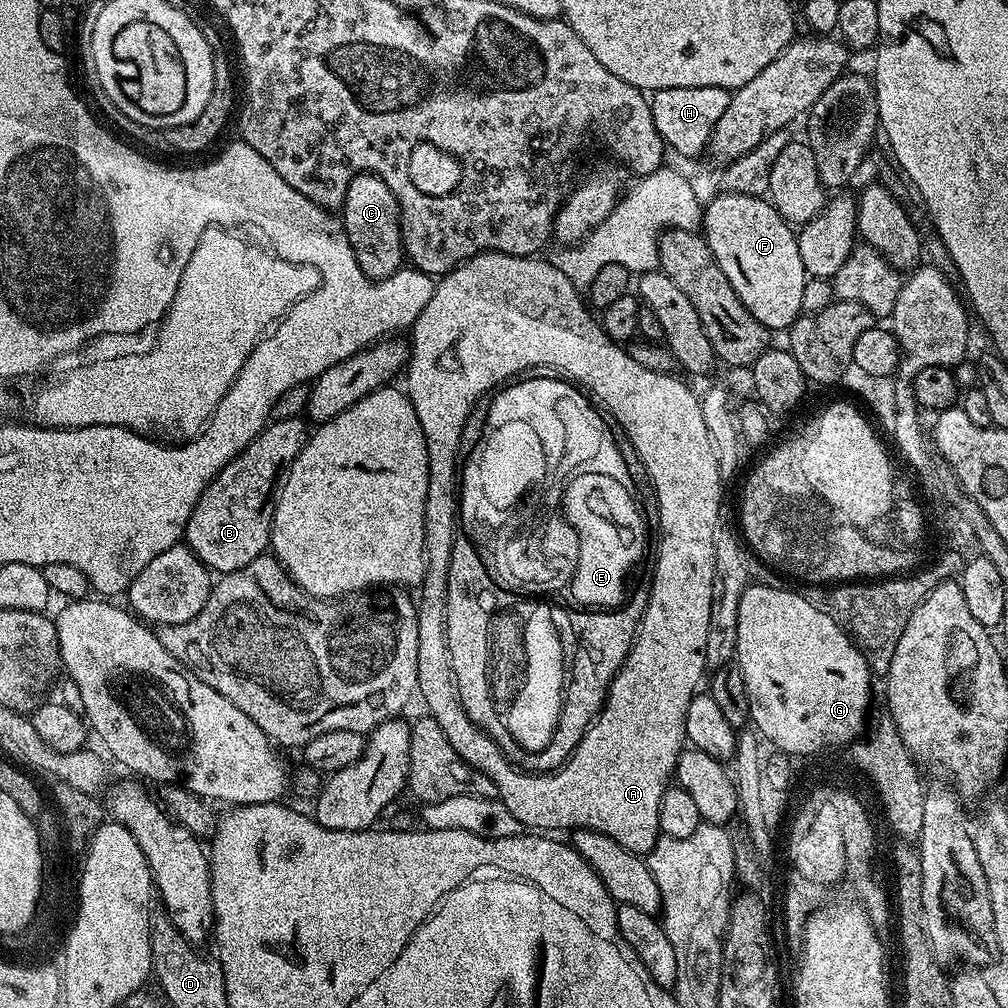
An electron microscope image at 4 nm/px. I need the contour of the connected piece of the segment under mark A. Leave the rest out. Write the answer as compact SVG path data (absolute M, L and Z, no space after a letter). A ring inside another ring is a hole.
M479 252L476 256L471 256L469 260L458 265L453 272L447 272L444 276L435 281L432 289L430 302L426 302L426 310L418 314L418 318L412 323L410 329L410 355L406 365L408 372L408 385L406 391L410 402L414 406L414 414L418 414L418 422L422 422L422 430L426 438L426 454L428 455L428 485L426 486L426 518L424 519L424 580L418 585L418 603L416 606L416 617L418 618L418 689L419 699L424 699L427 715L442 726L442 734L446 734L446 739L450 741L450 746L454 746L454 754L462 758L474 770L486 774L490 782L494 782L498 799L505 804L507 810L514 814L514 818L525 829L528 830L552 830L548 828L568 828L575 830L578 828L589 828L598 834L606 834L606 838L614 838L618 846L637 854L646 854L660 839L660 823L658 822L658 806L662 806L662 794L670 786L670 777L675 773L676 763L681 752L686 747L686 710L690 706L692 697L697 695L701 687L700 679L706 676L704 662L704 651L706 650L706 632L709 629L710 606L711 606L711 582L714 577L715 562L715 534L717 525L721 523L720 517L720 487L722 481L718 470L717 459L714 456L713 448L710 447L706 421L702 416L701 397L691 392L682 381L679 375L666 372L655 372L652 368L642 366L630 358L627 347L621 346L617 341L612 340L605 334L600 326L599 319L590 311L581 289L576 288L562 270L556 268L555 263L540 260L536 256L511 256L501 252ZM538 366L550 366L557 368L567 374L570 379L582 385L590 394L594 394L597 400L602 402L602 406L609 412L618 423L620 429L628 435L628 441L634 446L636 457L640 459L640 465L644 467L644 474L647 483L654 491L656 502L656 515L658 517L658 547L656 550L656 561L652 570L650 587L648 590L648 604L644 607L644 616L640 620L640 626L635 638L632 640L632 648L628 656L624 659L624 665L618 670L618 674L613 678L612 685L608 687L608 696L604 700L604 709L598 713L592 725L586 730L582 742L572 751L572 757L557 768L555 772L521 772L511 761L500 751L495 741L487 735L474 721L468 716L466 710L460 704L459 690L456 688L455 676L451 670L451 659L447 650L447 634L444 628L444 608L447 598L447 574L450 566L453 541L458 536L458 461L460 458L460 439L462 430L472 413L472 407L497 384L503 384L514 374L518 374L527 368L537 368Z

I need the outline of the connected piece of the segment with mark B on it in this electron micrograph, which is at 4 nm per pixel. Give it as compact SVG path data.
M300 416L272 420L242 454L235 456L209 482L198 498L188 519L184 540L189 550L213 573L242 570L242 566L269 551L276 493L294 458L304 449L310 435L307 426Z

